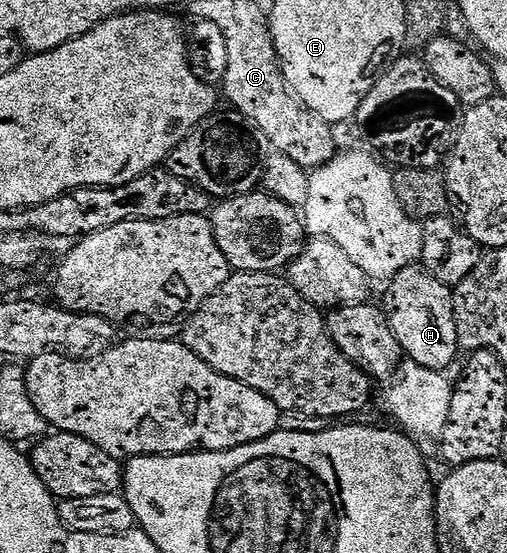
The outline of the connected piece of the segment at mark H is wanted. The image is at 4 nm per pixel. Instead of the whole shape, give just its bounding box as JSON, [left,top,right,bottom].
[382,265,461,371]

